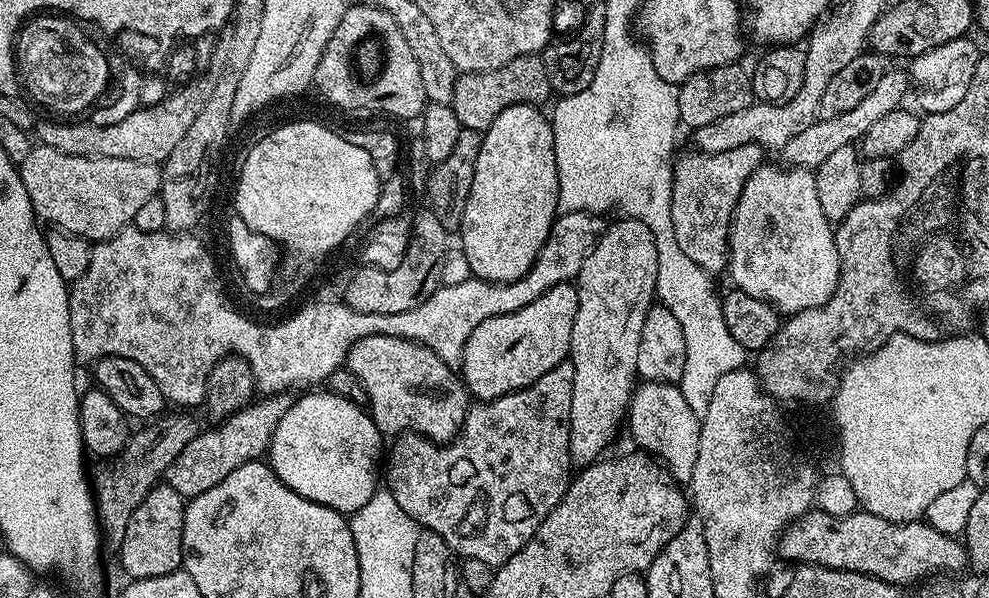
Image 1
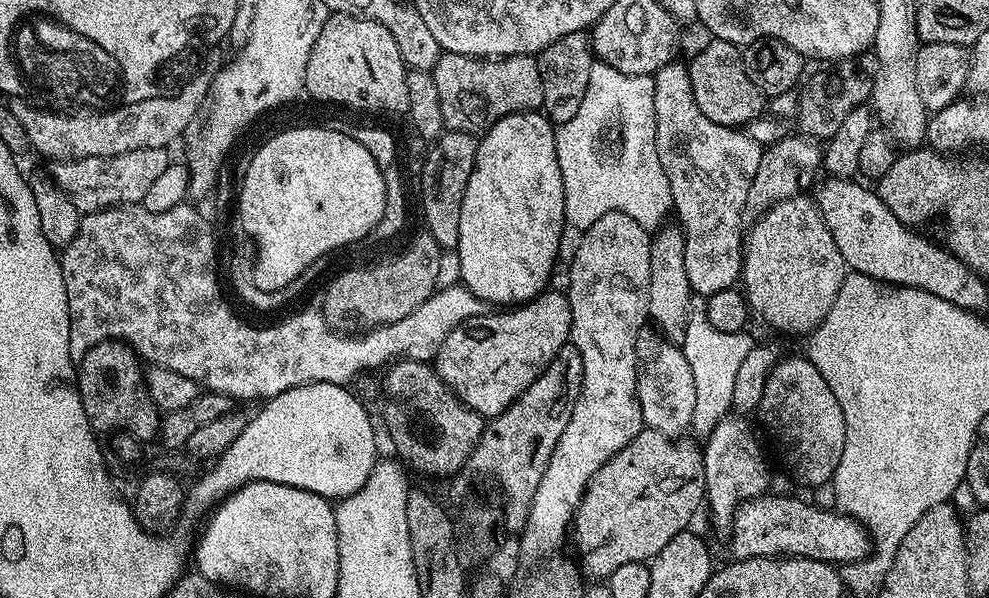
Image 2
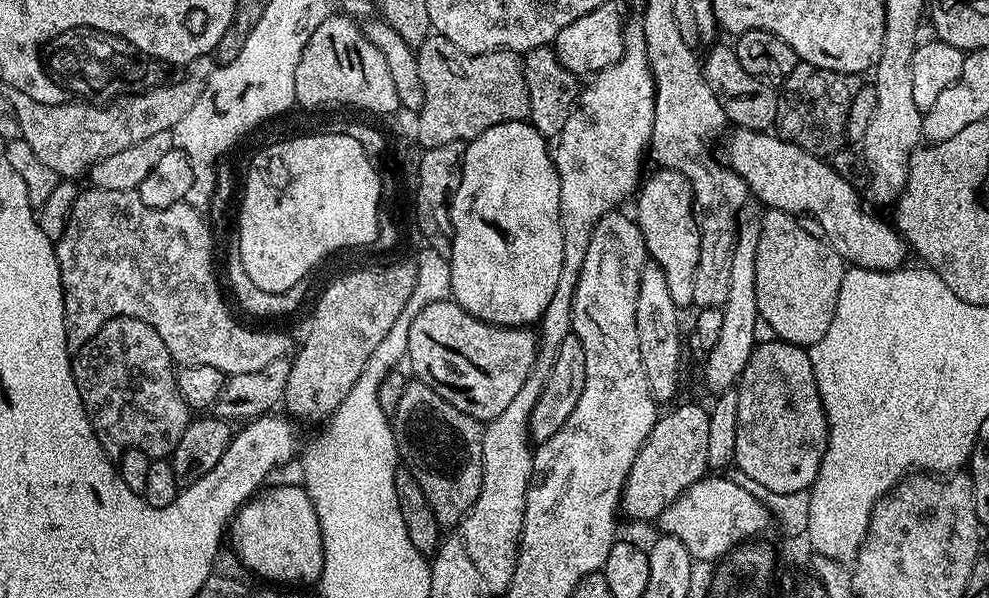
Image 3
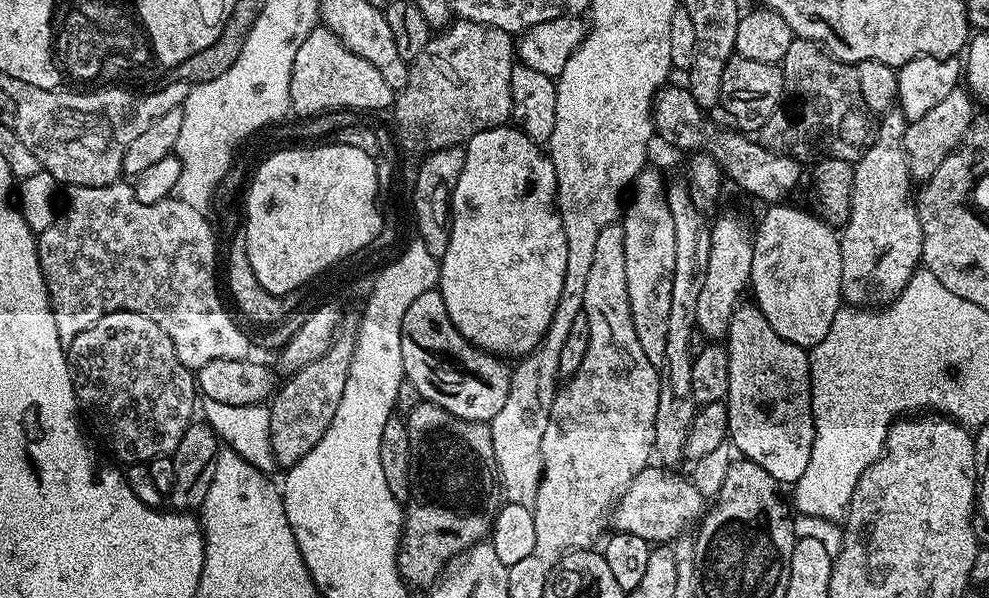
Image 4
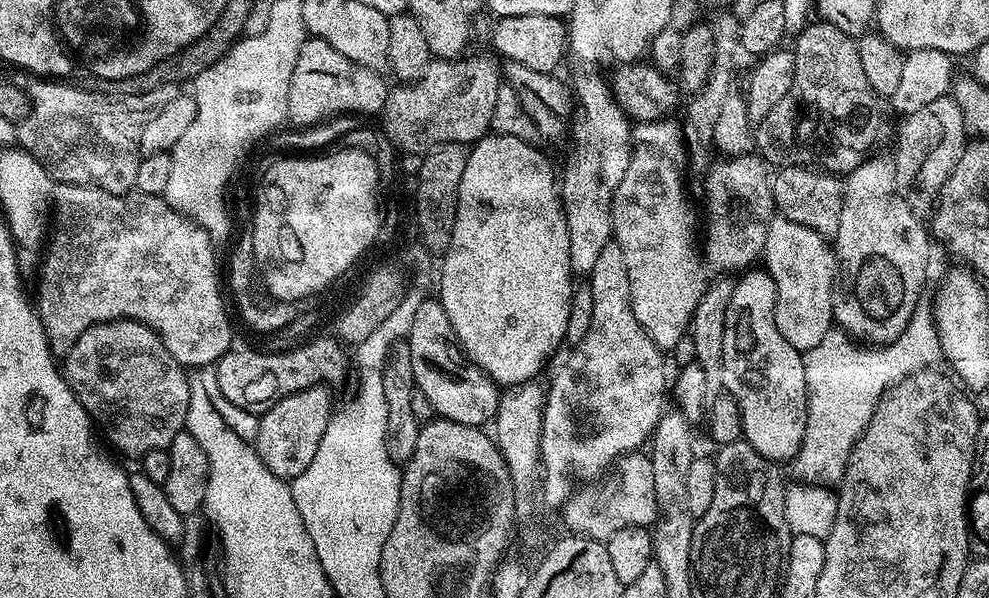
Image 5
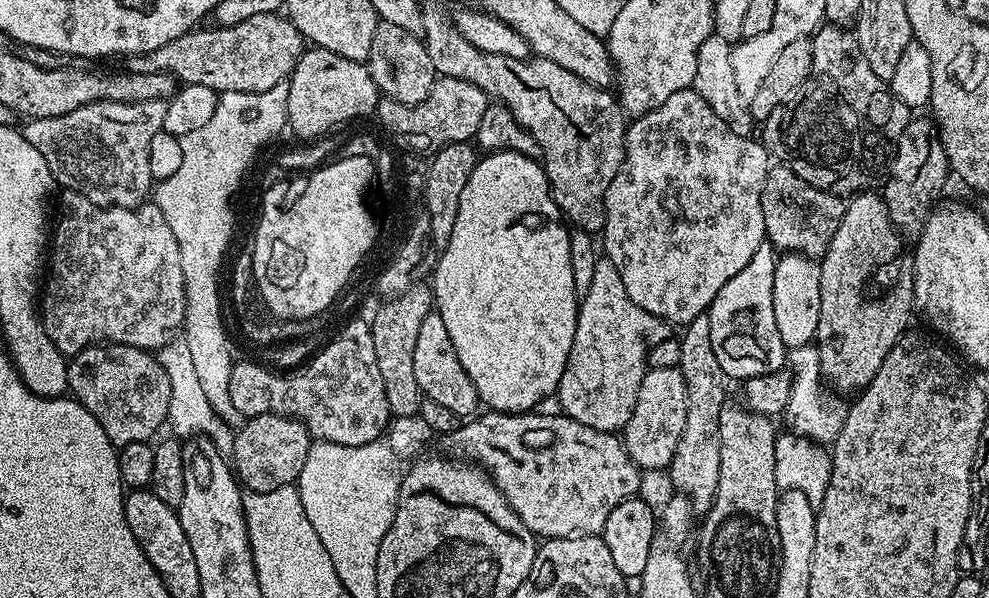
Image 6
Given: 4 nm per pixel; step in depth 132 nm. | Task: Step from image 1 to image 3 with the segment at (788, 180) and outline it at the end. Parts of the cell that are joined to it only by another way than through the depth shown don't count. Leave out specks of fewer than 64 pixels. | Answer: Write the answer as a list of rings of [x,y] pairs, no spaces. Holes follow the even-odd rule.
[[[768,210],[762,222],[762,238],[758,238],[757,266],[757,310],[759,319],[773,328],[775,335],[787,344],[810,346],[826,334],[830,318],[834,318],[834,306],[838,302],[838,290],[846,271],[845,261],[819,235],[811,236],[791,212]]]

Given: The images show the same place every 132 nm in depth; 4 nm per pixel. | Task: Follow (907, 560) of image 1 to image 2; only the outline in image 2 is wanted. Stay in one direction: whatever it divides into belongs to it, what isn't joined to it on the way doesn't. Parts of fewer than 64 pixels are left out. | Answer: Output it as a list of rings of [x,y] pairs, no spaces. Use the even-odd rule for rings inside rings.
[[[765,494],[746,500],[736,509],[730,525],[732,556],[745,560],[751,556],[791,558],[801,556],[811,560],[825,560],[833,566],[856,564],[873,551],[872,537],[863,524],[853,516],[846,516],[831,507],[819,508],[796,496]]]

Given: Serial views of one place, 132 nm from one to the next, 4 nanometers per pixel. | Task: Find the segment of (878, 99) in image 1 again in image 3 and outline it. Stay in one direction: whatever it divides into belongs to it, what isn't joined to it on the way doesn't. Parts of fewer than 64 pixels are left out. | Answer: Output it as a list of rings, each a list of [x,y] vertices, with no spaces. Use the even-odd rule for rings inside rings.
[[[749,202],[741,206],[736,215],[734,235],[735,246],[732,248],[729,293],[723,307],[723,320],[721,337],[717,345],[705,353],[704,380],[714,394],[727,392],[735,387],[749,361],[757,343],[756,324],[759,323],[757,310],[757,278],[755,267],[757,266],[758,238],[762,238],[762,222],[766,209],[759,202]]]

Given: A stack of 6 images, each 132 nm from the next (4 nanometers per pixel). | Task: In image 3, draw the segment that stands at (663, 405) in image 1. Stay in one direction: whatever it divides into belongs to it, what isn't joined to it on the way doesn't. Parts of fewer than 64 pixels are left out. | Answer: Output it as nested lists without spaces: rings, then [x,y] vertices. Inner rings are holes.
[[[645,263],[638,286],[638,310],[636,325],[638,326],[638,350],[642,354],[642,370],[646,370],[646,382],[650,386],[650,394],[657,402],[675,401],[676,387],[680,384],[680,316],[674,298],[670,298],[670,290],[666,286],[666,278],[658,265]]]

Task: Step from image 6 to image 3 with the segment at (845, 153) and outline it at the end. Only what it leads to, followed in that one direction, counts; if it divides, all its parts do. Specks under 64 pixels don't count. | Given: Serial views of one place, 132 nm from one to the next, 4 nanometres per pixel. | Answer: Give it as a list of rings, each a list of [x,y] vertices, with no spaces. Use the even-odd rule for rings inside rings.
[[[797,63],[796,69],[785,76],[778,92],[778,132],[785,140],[802,146],[821,158],[841,151],[846,137],[846,114],[854,94],[862,86],[859,75],[847,72],[827,72],[812,64]]]

